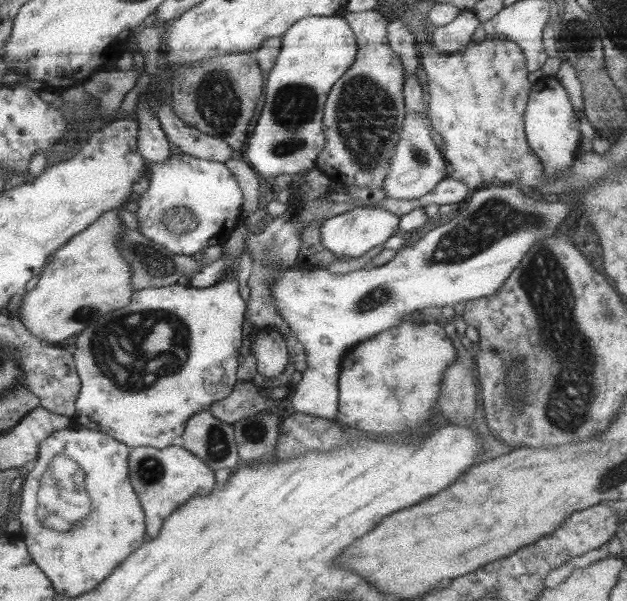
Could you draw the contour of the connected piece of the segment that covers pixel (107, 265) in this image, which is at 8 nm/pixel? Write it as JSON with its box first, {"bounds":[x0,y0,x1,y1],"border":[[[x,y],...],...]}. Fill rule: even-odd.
{"bounds":[18,210,134,345],"border":[[[118,210],[104,211],[104,214],[98,216],[98,220],[74,235],[62,248],[58,248],[48,257],[38,284],[23,297],[24,302],[22,301],[19,307],[18,317],[31,335],[53,345],[69,344],[92,321],[110,314],[112,310],[119,310],[126,306],[126,303],[130,304],[130,296],[134,294],[134,289],[130,287],[132,269],[116,247],[116,242],[124,232],[124,228],[126,225],[120,219]]]}

